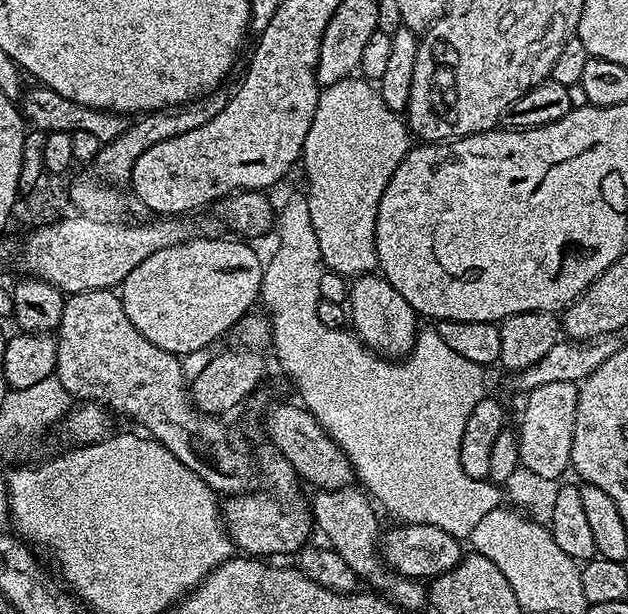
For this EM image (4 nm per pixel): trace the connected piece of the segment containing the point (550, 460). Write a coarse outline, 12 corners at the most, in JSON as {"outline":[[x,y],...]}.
{"outline":[[576,383],[524,396],[521,466],[560,480],[570,470]]}

